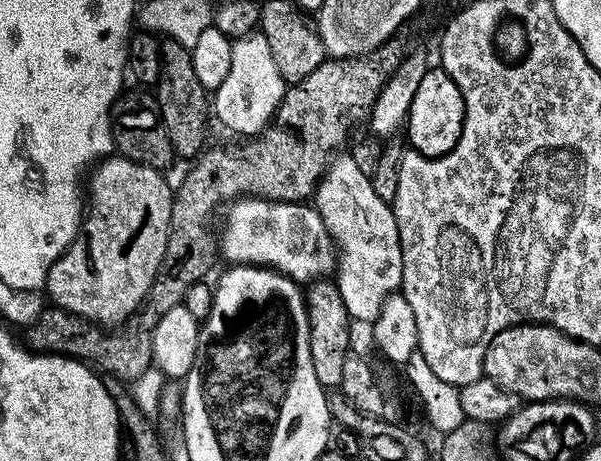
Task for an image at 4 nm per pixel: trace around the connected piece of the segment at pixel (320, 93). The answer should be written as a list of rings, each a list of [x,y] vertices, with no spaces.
[[[383,45],[359,58],[323,61],[305,80],[290,85],[285,99],[264,132],[250,137],[242,146],[202,153],[192,163],[189,175],[176,187],[171,208],[171,228],[167,252],[145,305],[120,328],[102,328],[60,308],[46,309],[37,325],[28,331],[28,345],[42,354],[68,355],[92,364],[102,375],[110,374],[132,384],[153,366],[153,329],[171,308],[182,305],[191,284],[210,276],[213,261],[219,258],[219,242],[209,229],[213,213],[242,196],[265,198],[268,202],[308,203],[335,155],[342,149],[349,126],[368,119],[379,92],[392,74],[397,73],[399,54]]]

